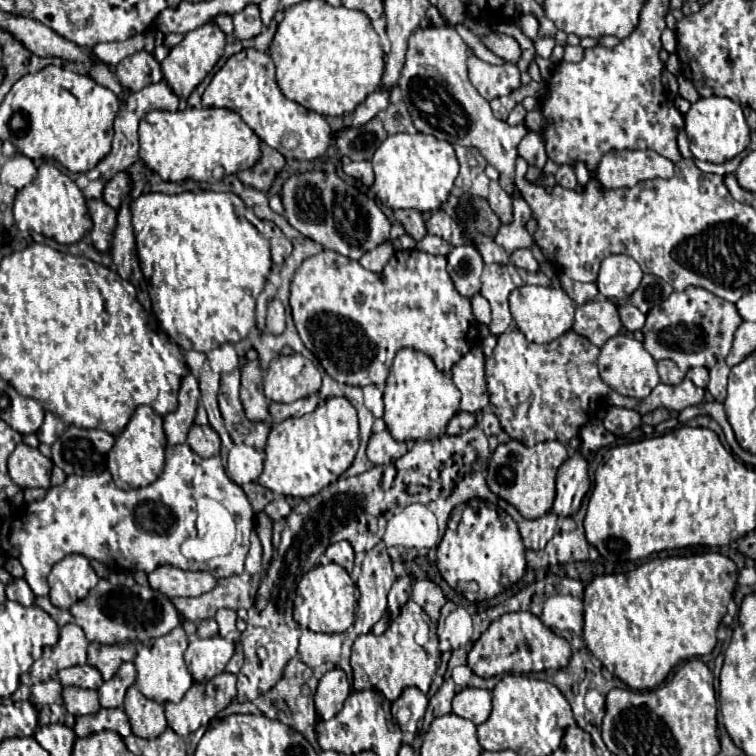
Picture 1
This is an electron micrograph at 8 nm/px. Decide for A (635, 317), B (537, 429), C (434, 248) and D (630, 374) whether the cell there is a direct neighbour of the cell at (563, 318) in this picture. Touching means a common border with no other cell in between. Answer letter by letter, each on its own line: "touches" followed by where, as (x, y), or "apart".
A: apart
B: touches (537, 342)
C: apart
D: apart

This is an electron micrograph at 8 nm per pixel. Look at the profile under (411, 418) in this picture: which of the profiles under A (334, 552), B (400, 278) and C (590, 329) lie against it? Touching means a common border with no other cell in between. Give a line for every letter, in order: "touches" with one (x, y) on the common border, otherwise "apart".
A: apart
B: touches (414, 350)
C: apart

